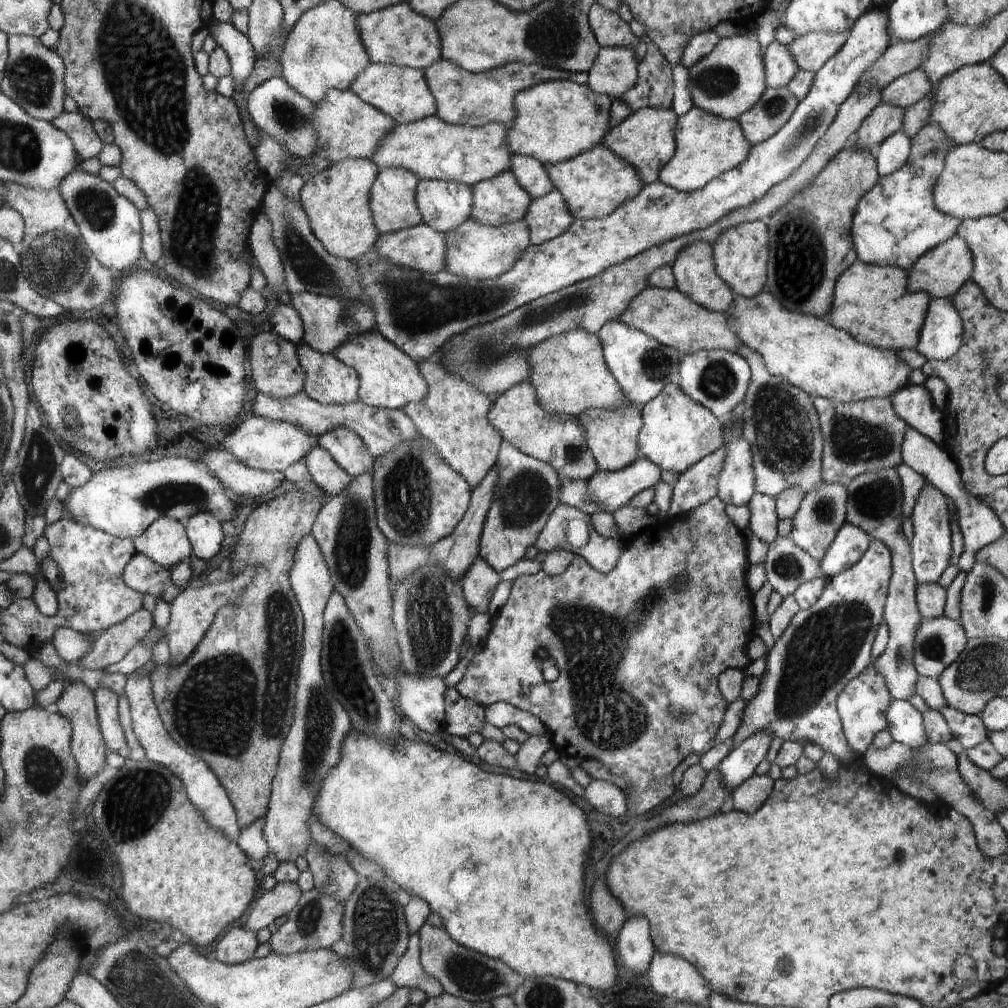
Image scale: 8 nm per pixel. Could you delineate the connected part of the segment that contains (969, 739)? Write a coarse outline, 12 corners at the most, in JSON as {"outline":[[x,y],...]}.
{"outline":[[948,705],[936,712],[952,739],[970,750],[988,739],[981,717]]}

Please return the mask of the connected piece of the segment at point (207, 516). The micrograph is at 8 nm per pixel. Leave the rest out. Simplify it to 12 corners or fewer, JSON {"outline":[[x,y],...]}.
{"outline":[[198,512],[187,529],[195,554],[216,558],[224,544],[224,523]]}

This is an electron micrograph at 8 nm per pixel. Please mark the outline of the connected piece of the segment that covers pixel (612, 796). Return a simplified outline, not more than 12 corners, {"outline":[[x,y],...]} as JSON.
{"outline":[[608,780],[584,787],[588,802],[602,814],[628,812],[625,794]]}

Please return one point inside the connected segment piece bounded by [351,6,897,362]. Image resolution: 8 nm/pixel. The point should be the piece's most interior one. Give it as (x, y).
(418, 312)

